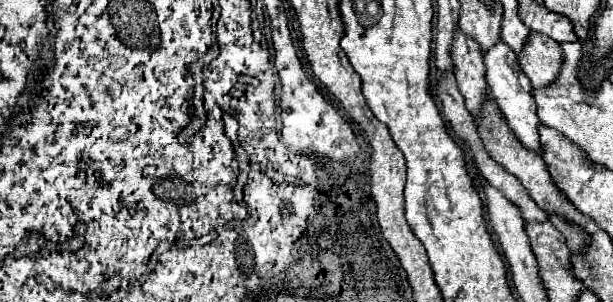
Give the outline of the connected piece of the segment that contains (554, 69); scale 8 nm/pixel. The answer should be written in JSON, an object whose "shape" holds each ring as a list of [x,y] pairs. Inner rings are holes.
{"shape":[[[530,33],[524,49],[518,53],[518,65],[526,77],[530,77],[532,87],[550,85],[554,73],[558,73],[558,61],[562,61],[560,45],[540,33]]]}

